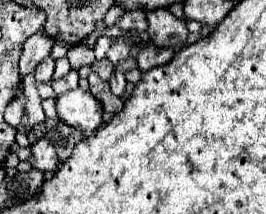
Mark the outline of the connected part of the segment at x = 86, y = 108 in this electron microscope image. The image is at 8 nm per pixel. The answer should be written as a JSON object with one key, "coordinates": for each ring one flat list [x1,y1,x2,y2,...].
{"coordinates":[[81,88,57,96,57,112,65,124,81,132,95,132,103,124,105,114,103,104,97,102,91,92]]}

